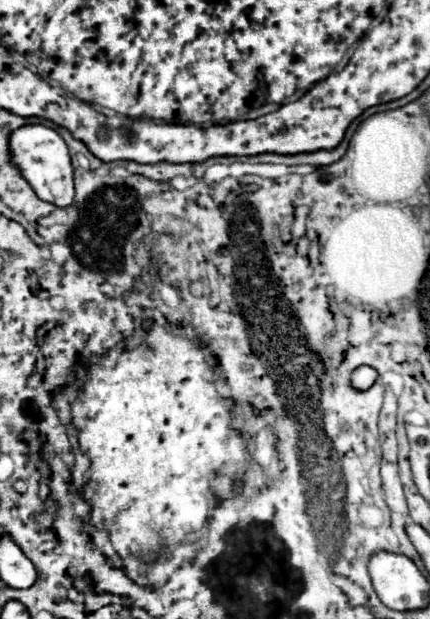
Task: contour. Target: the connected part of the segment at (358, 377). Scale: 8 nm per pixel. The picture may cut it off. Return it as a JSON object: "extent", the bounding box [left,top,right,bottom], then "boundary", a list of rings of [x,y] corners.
{"extent":[351,365,377,391],"boundary":[[[369,365],[357,367],[357,369],[353,371],[353,375],[351,375],[353,387],[355,387],[355,389],[361,389],[361,391],[369,389],[369,387],[375,383],[375,379],[377,379],[377,371],[375,371],[373,367],[369,367]]]}

